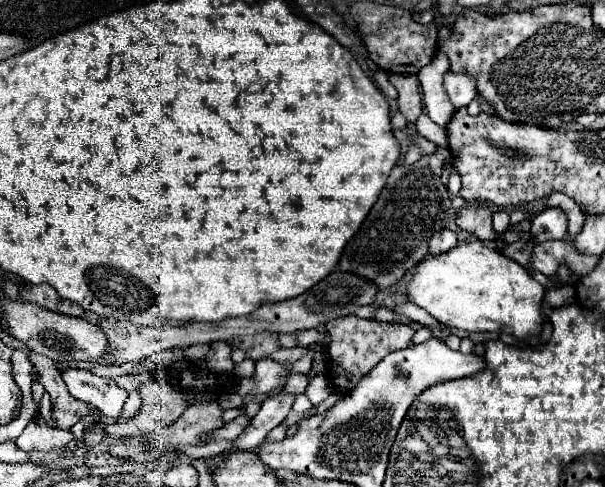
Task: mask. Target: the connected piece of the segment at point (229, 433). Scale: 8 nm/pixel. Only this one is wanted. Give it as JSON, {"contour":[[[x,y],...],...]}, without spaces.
{"contour":[[[241,415],[237,419],[233,419],[231,423],[225,423],[221,429],[215,429],[211,433],[211,439],[227,439],[227,441],[233,441],[233,439],[237,439],[243,433],[243,429],[247,425],[249,425],[249,417],[247,415]]]}

